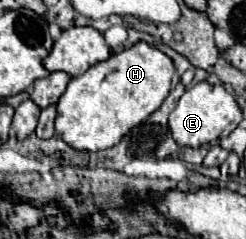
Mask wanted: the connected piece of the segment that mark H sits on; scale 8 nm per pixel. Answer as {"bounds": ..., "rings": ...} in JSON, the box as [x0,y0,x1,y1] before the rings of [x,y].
{"bounds":[56,41,174,151],"rings":[[[144,41],[112,53],[106,61],[92,65],[84,75],[70,79],[56,105],[56,133],[78,151],[110,149],[162,105],[172,89],[174,75],[172,59]]]}

